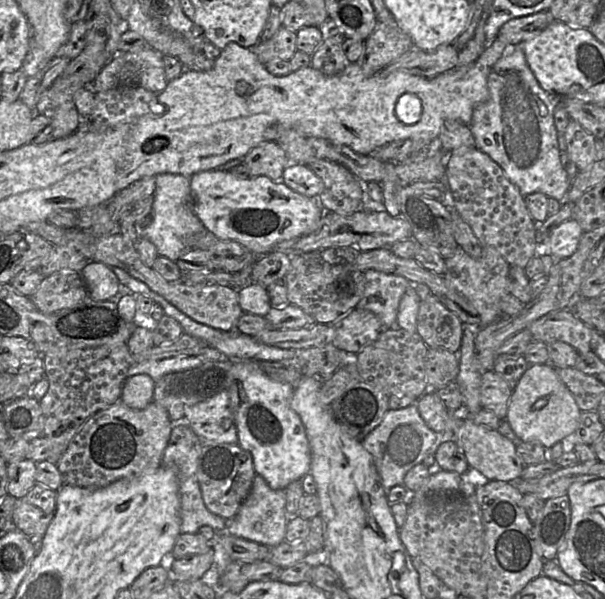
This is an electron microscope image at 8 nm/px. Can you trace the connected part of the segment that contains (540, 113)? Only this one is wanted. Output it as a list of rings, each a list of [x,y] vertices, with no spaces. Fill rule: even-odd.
[[[523,43],[507,44],[488,77],[489,97],[475,107],[470,129],[476,147],[504,170],[523,196],[542,192],[563,201],[570,188],[562,165],[554,110],[560,99],[545,91],[530,69]]]

